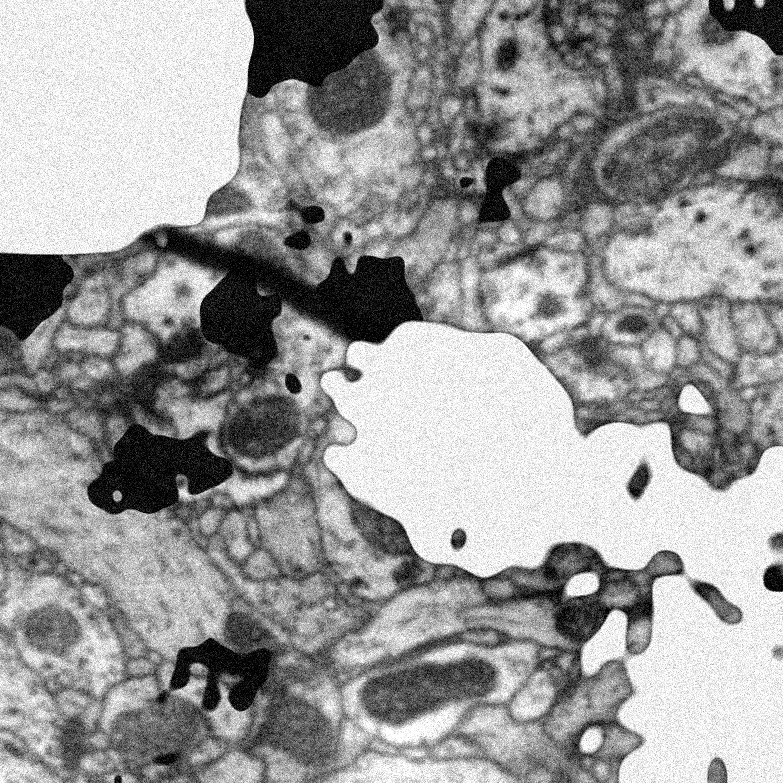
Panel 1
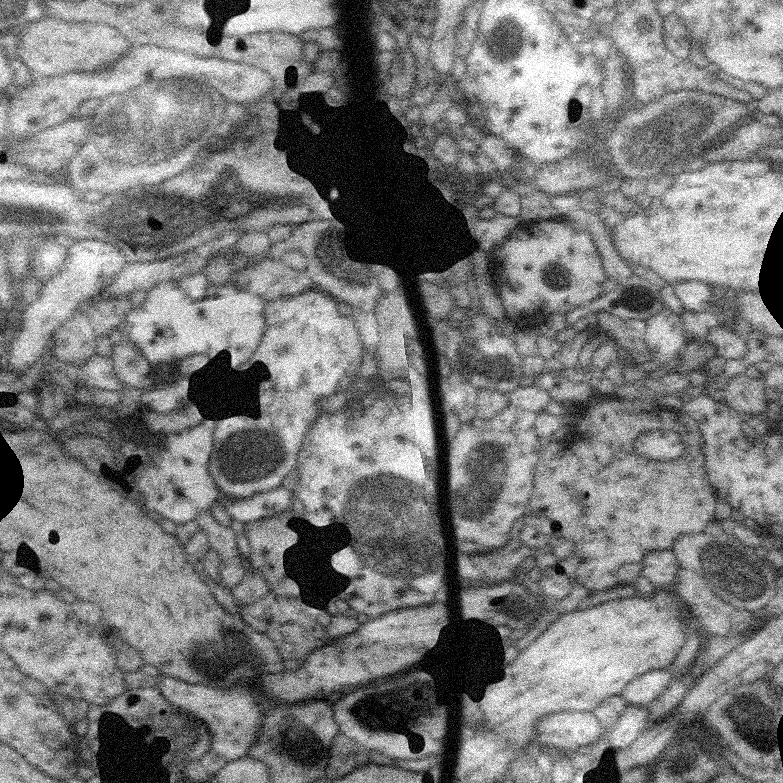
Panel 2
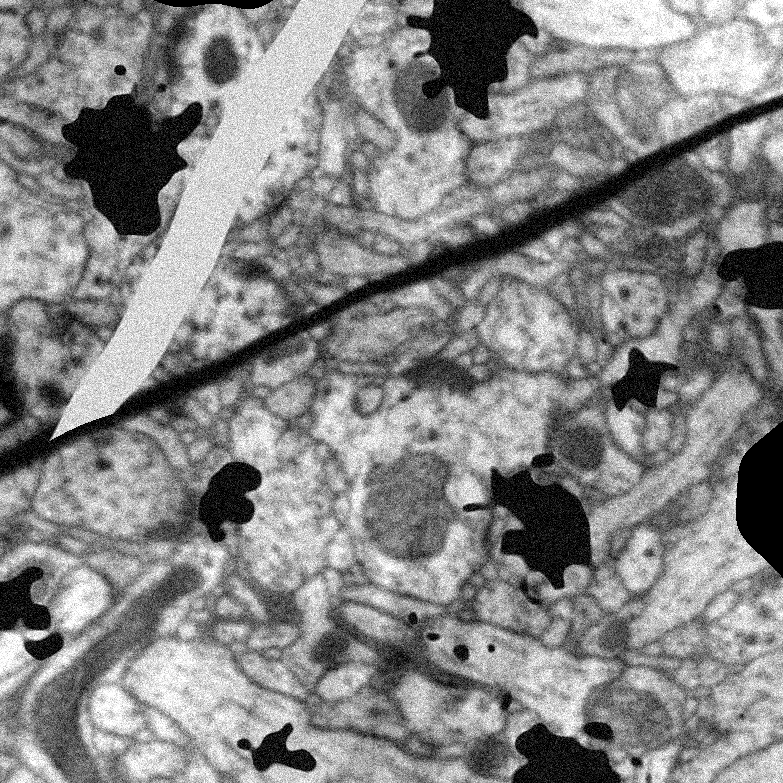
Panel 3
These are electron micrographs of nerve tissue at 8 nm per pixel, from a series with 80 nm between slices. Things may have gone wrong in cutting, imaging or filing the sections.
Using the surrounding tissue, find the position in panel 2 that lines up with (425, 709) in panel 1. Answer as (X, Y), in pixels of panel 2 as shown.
(426, 724)

